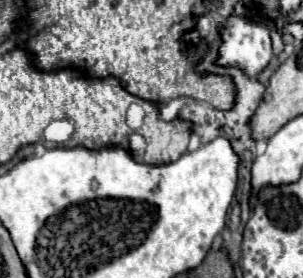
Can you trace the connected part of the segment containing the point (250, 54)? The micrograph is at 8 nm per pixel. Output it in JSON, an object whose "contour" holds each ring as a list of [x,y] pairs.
{"contour":[[[240,16],[230,18],[222,30],[222,48],[218,64],[238,66],[250,76],[260,74],[272,58],[268,28],[256,20]]]}

